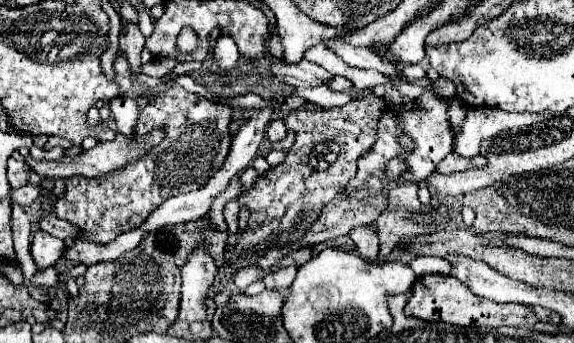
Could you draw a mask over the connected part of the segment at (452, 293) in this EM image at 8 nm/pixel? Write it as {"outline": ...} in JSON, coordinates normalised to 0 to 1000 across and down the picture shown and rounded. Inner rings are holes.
{"outline":[[[733,802],[723,813],[720,843],[716,843],[716,872],[706,889],[706,913],[713,924],[726,924],[737,936],[772,936],[782,948],[803,948],[803,953],[817,953],[817,948],[845,948],[845,953],[925,953],[932,948],[939,930],[932,924],[932,913],[918,895],[918,889],[876,889],[876,883],[862,883],[841,866],[831,866],[817,848],[817,837],[810,837],[807,819],[786,808],[786,802]]]}

